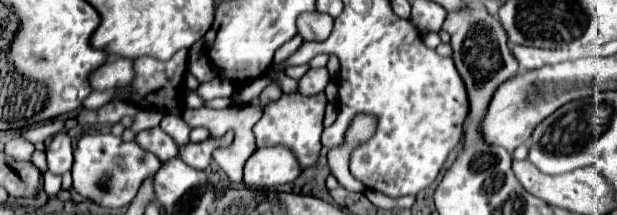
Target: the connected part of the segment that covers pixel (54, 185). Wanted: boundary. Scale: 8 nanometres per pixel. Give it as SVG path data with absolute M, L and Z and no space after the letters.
M47 171L44 173L44 191L49 195L49 197L53 197L53 195L57 195L61 190L61 177L59 175L53 175L51 171Z

